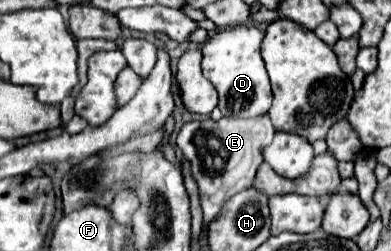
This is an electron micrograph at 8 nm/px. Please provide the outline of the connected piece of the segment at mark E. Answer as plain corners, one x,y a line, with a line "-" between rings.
258,116
250,120
220,118
218,122
206,118
206,120
186,122
180,128
176,144
182,150
184,158
190,162
192,176
198,184
198,196
202,202
206,226
220,212
222,204
230,196
252,184
258,166
264,162
262,150
272,142
274,134
276,128
272,126
268,116

